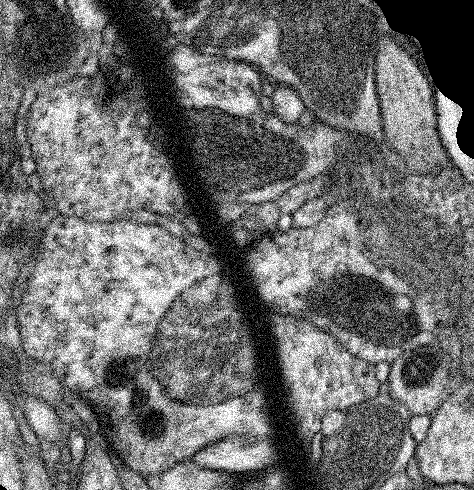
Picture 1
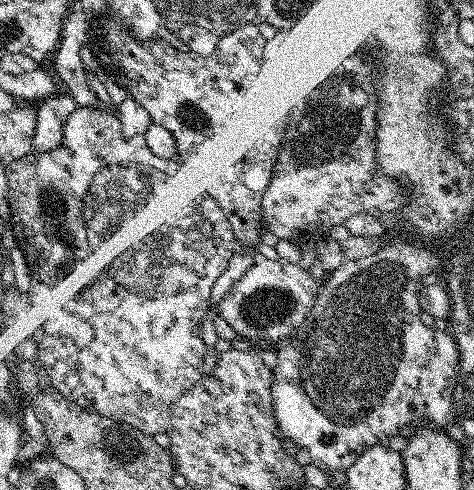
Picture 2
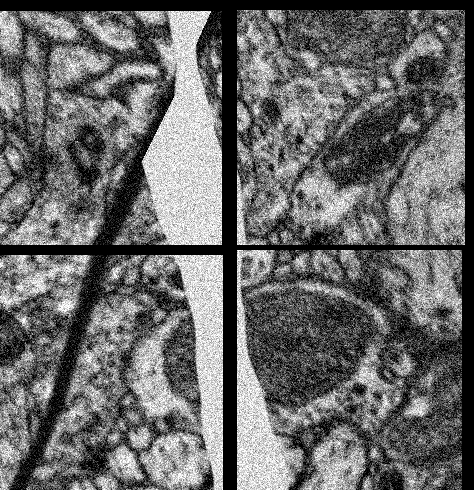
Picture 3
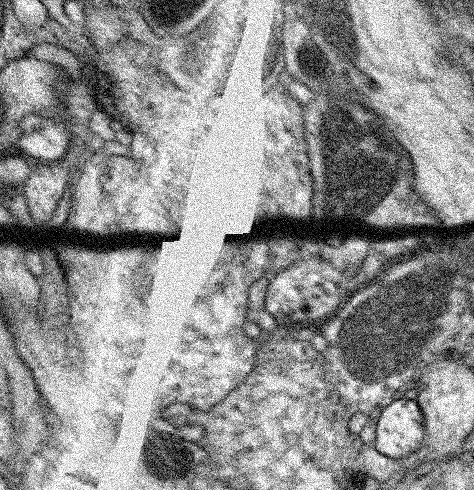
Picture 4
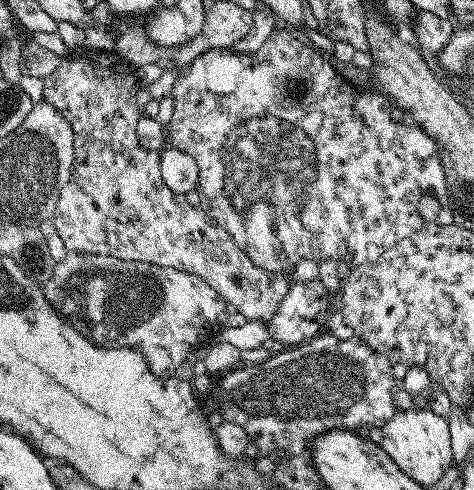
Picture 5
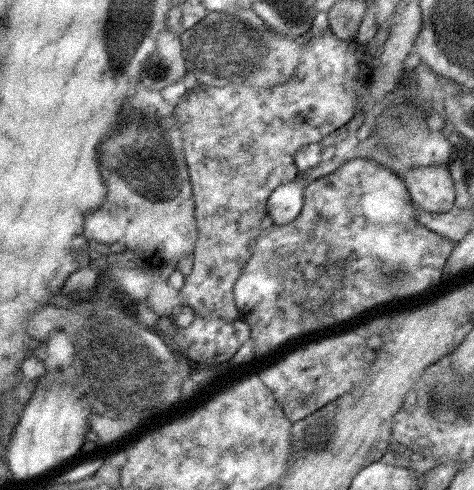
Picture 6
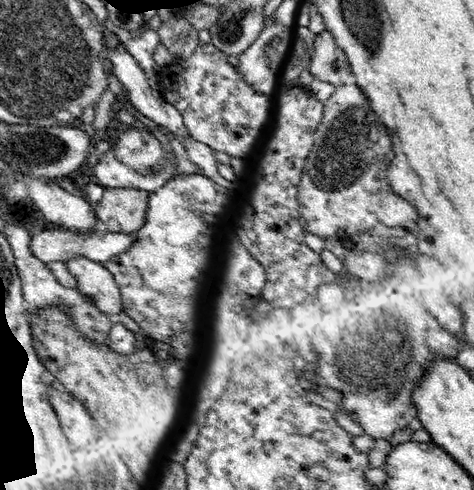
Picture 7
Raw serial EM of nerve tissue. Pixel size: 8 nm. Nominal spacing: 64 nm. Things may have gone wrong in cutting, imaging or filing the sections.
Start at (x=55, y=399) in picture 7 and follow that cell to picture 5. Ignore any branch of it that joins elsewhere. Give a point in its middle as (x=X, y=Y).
(x=432, y=32)

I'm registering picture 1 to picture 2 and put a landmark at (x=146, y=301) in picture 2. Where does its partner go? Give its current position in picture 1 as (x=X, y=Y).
(x=167, y=304)

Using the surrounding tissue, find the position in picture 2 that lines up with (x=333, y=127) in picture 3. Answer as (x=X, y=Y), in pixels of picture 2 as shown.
(x=280, y=128)

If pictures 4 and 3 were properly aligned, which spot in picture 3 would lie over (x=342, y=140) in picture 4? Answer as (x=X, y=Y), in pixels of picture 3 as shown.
(x=377, y=124)

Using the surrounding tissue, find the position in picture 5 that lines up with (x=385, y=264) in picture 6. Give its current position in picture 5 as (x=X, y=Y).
(x=283, y=92)

